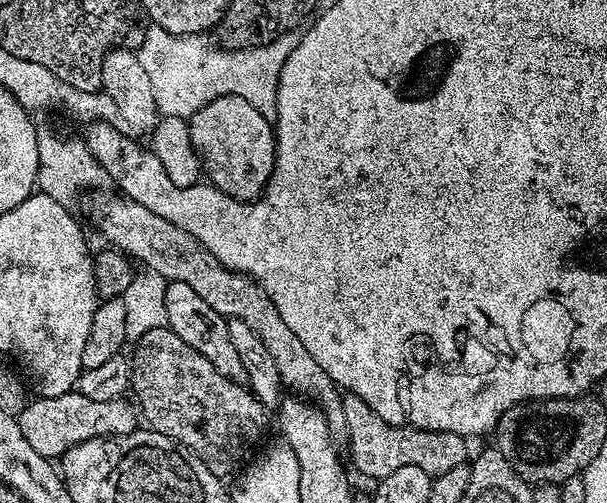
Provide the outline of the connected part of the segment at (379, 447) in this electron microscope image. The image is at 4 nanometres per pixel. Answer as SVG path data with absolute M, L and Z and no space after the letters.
M346 394L341 404L345 418L344 434L349 435L349 455L358 473L372 481L391 477L391 473L395 473L395 469L403 469L403 465L419 465L423 473L436 477L447 473L447 469L466 466L470 458L464 435L450 431L424 431L418 427L396 427L383 421L383 417L379 417L371 405L351 394Z

